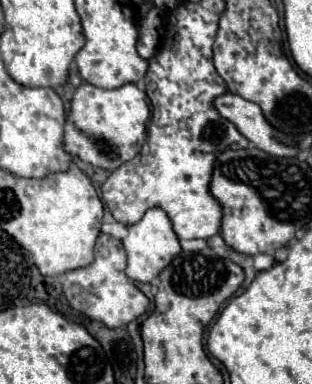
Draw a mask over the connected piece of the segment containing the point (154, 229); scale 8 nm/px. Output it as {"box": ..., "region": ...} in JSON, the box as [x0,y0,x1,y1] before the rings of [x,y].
{"box":[122,207,182,283],"region":[[[152,207],[146,211],[146,215],[136,223],[128,227],[128,237],[122,241],[126,255],[128,255],[128,267],[126,267],[126,275],[132,281],[140,281],[140,283],[150,283],[152,279],[156,279],[160,275],[160,271],[182,251],[180,249],[180,241],[172,229],[172,223],[166,215],[166,211],[162,211],[160,207]]]}

